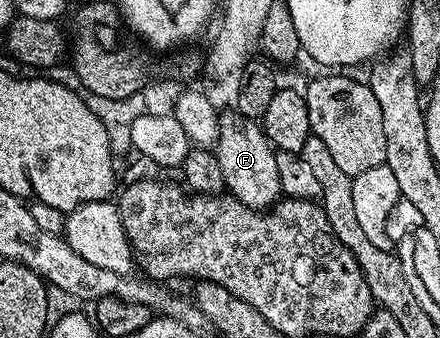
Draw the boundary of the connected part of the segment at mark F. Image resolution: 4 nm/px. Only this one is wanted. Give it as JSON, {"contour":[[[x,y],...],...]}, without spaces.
{"contour":[[[234,109],[228,111],[228,115],[220,114],[220,137],[213,148],[221,165],[225,188],[241,205],[255,211],[266,211],[279,202],[283,189],[281,177],[277,173],[276,149],[256,120],[247,119]]]}

